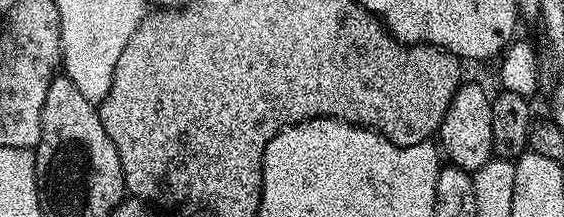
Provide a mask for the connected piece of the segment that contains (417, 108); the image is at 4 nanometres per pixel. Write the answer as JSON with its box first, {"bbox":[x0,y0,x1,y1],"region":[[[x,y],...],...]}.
{"bbox":[374,41,463,145],"region":[[[396,41],[383,53],[381,67],[381,115],[374,131],[396,145],[430,140],[440,130],[455,91],[463,84],[462,62],[440,45],[407,45]]]}

